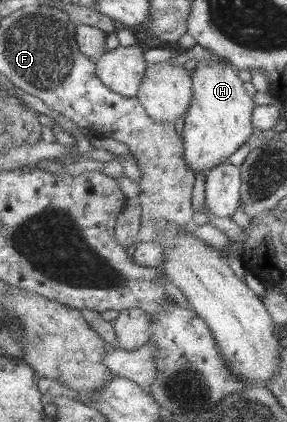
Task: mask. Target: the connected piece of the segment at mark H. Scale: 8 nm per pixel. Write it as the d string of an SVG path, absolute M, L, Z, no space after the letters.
M224 58L197 64L192 73L194 79L194 102L187 111L185 126L181 132L184 139L184 158L187 165L197 173L208 173L229 161L230 157L247 146L255 133L252 122L256 109L253 99L239 77L235 67Z

